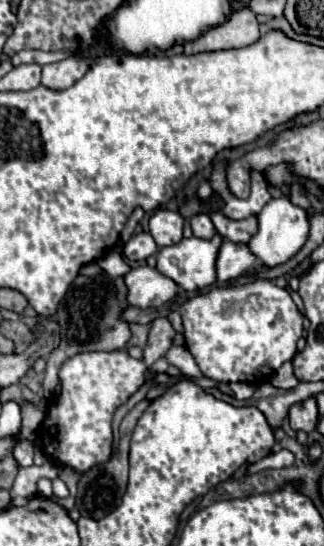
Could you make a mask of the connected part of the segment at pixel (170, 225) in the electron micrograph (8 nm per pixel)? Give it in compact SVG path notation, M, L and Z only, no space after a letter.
M158 210L150 218L150 234L160 248L178 244L182 240L182 230L184 230L184 218L178 212Z

